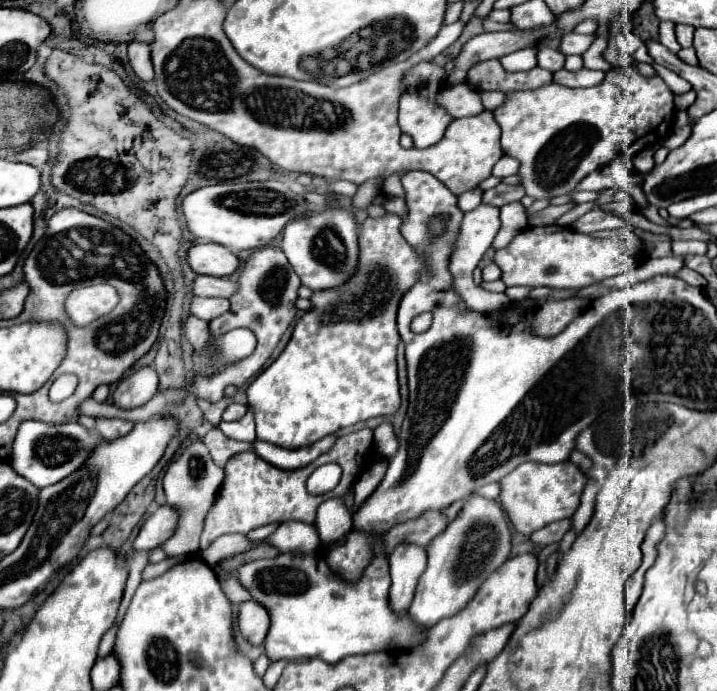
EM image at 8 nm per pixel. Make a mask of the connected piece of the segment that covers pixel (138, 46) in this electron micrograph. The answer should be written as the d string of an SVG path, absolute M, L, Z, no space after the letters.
M131 42L129 44L129 64L141 82L153 80L153 64L151 64L151 56L149 56L149 44Z

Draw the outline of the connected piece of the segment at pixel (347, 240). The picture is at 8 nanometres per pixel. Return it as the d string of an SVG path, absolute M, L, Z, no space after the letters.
M335 204L335 206L325 208L323 212L315 212L315 214L309 214L305 218L293 220L283 230L281 248L285 250L289 264L293 266L297 276L301 278L301 284L305 284L307 288L325 290L325 288L339 286L355 272L355 266L357 266L357 252L359 250L357 250L357 220L355 220L355 214L353 214L353 210Z

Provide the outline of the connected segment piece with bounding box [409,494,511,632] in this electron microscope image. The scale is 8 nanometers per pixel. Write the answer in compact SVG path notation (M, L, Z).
M479 494L469 496L457 518L427 546L429 564L419 580L415 600L409 608L411 620L427 632L439 620L463 610L477 594L481 582L507 560L509 550L511 532L501 506Z

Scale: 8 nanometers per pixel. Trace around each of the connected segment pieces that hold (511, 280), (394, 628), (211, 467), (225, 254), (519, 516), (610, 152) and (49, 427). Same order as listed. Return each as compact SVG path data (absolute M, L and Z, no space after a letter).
M537 226L525 228L513 242L495 252L493 262L501 268L501 280L507 286L549 286L559 290L585 288L609 276L631 272L637 262L627 252L619 250L615 242L593 240L587 234L575 232L567 226Z
M381 548L367 566L361 582L355 584L339 580L327 568L321 554L279 554L271 560L251 560L241 564L233 576L255 602L261 602L261 606L269 610L271 626L265 648L271 662L319 658L333 664L345 656L385 650L389 642L397 642L399 648L405 648L423 638L423 632L413 626L407 616L397 618L389 610L391 578Z
M201 440L193 442L181 456L175 460L163 478L163 488L167 494L167 504L179 512L179 522L175 534L163 544L167 556L177 554L195 554L199 552L199 536L203 530L203 520L207 510L213 504L213 498L223 482L223 468L217 468L209 456L209 450Z
M193 244L187 250L187 262L197 274L205 276L227 276L233 274L239 266L239 260L233 252L219 244Z
M569 460L557 464L525 462L519 468L515 468L507 478L501 480L499 500L503 510L509 514L509 520L513 522L515 530L529 536L551 522L571 518L579 508L579 498L581 492L585 490L585 484L587 484L585 474Z
M613 68L605 74L605 80L591 88L567 88L559 84L541 86L537 90L511 92L507 102L493 114L501 126L501 146L507 156L521 162L519 176L529 196L555 198L571 192L581 178L589 172L617 160L619 156L633 156L651 144L651 138L663 134L663 124L673 120L675 96L659 76L641 76L631 68Z
M25 420L17 430L17 436L13 442L13 458L9 464L17 474L27 478L31 484L35 484L37 488L45 488L59 482L73 470L77 470L85 462L85 458L91 454L97 440L101 440L97 432L83 428L73 420L57 426L49 422Z

